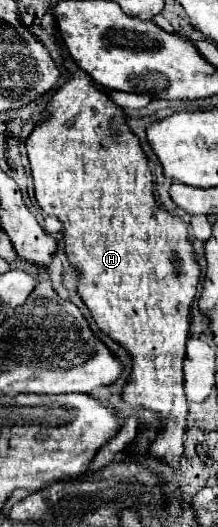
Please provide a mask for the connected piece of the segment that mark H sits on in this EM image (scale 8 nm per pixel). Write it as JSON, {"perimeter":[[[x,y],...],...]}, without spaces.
{"perimeter":[[[65,47],[63,55],[71,79],[51,97],[51,103],[47,105],[49,115],[27,139],[35,201],[47,215],[55,215],[63,223],[63,251],[79,273],[77,293],[91,311],[99,331],[119,343],[133,361],[131,375],[121,391],[123,401],[163,413],[161,427],[151,439],[147,455],[173,469],[179,469],[185,451],[183,443],[189,415],[183,389],[183,361],[187,355],[185,345],[189,337],[191,305],[199,283],[197,275],[201,275],[199,265],[187,239],[187,225],[171,213],[161,211],[155,201],[155,183],[149,161],[139,145],[139,139],[125,125],[121,107],[117,107],[107,97],[105,89],[97,87],[91,77],[69,59]]]}

